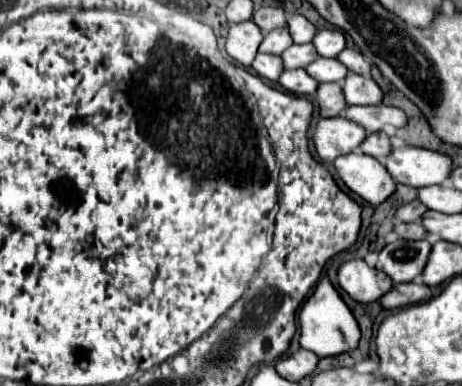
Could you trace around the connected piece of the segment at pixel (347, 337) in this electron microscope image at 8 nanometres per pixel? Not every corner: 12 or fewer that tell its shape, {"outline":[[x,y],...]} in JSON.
{"outline":[[328,278],[300,314],[318,358],[354,350],[360,328]]}

